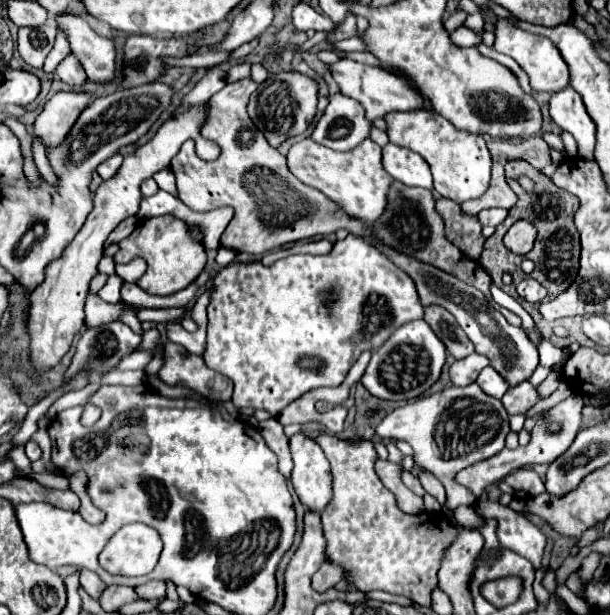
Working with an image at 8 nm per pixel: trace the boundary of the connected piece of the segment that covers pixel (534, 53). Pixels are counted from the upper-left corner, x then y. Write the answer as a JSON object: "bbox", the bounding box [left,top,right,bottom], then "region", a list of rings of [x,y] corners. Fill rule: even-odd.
{"bbox":[493,16,569,92],"region":[[[495,16],[493,32],[495,32],[493,48],[501,54],[511,56],[527,72],[527,76],[531,78],[531,88],[533,90],[557,92],[557,90],[563,90],[569,84],[569,68],[567,68],[565,60],[561,58],[559,50],[555,48],[555,44],[549,38],[539,36],[539,34],[531,34],[531,32],[519,28],[509,18],[501,18],[501,16]]]}

